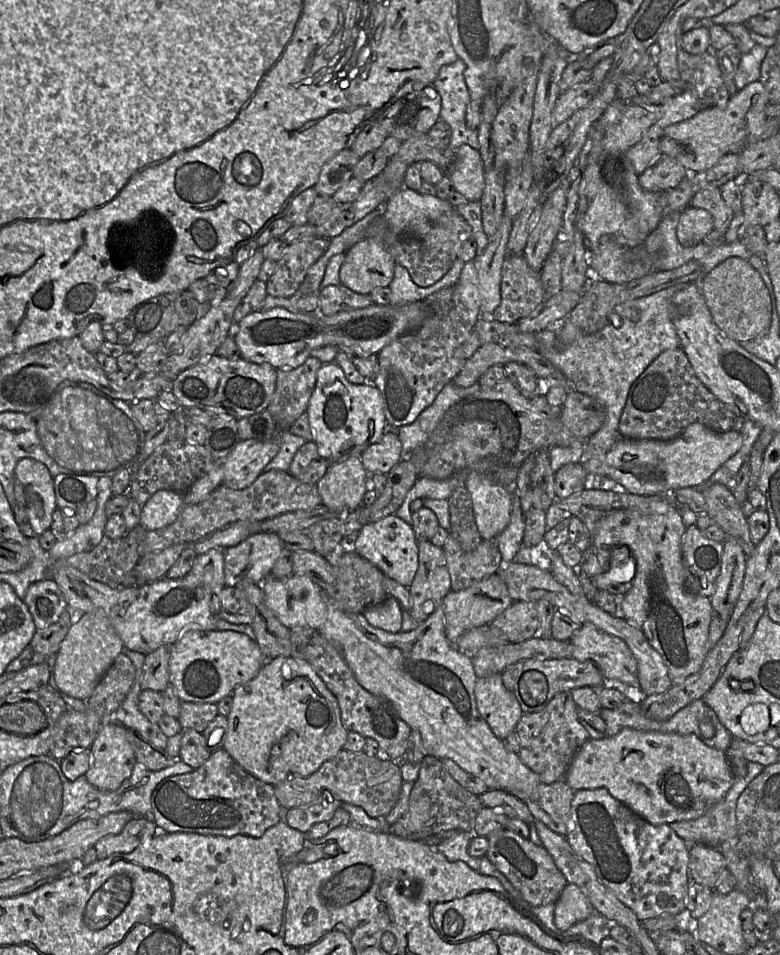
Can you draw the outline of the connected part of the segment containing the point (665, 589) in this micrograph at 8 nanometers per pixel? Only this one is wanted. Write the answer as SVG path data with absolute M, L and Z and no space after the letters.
M671 504L663 514L644 514L634 510L616 510L605 514L591 536L602 572L610 568L614 548L626 546L634 560L632 587L618 599L620 616L643 631L650 645L659 653L674 681L683 681L696 673L710 651L709 628L713 617L710 597L690 594L685 588L688 568L682 555L686 527L679 506Z

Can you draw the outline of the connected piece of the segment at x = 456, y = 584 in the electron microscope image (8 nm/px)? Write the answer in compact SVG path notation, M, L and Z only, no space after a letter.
M449 534L443 547L451 590L464 590L483 578L497 573L504 565L494 539L482 539L472 551L464 551L459 541Z

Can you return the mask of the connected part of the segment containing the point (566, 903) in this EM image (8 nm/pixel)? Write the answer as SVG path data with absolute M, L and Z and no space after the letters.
M568 883L556 901L553 922L558 930L567 930L588 918L594 911L582 891L575 884Z

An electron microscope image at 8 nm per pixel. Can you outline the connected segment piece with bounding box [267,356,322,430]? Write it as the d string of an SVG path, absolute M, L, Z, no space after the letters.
M309 356L305 362L294 369L277 369L276 387L267 410L280 430L289 430L290 426L307 411L310 397L315 388L317 371L322 362Z

